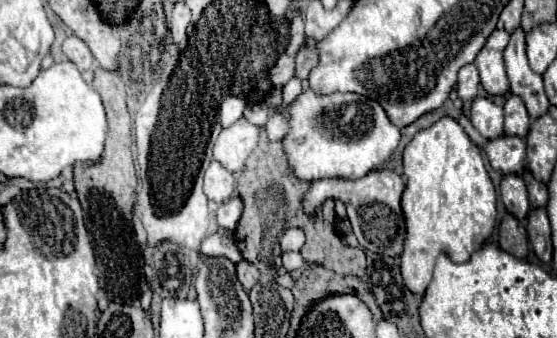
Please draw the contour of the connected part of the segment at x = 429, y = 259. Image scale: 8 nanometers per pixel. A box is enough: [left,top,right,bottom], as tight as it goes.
[401,117,497,295]

